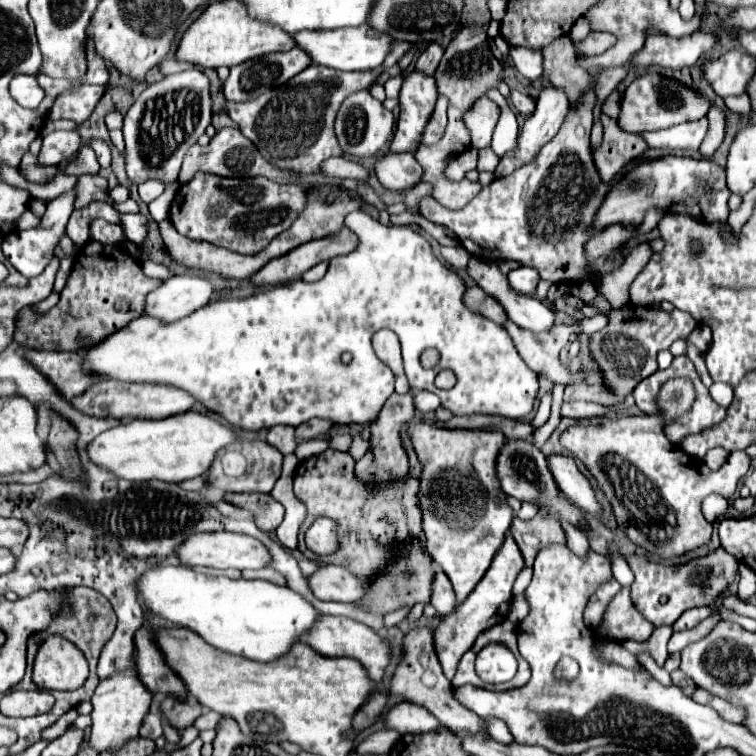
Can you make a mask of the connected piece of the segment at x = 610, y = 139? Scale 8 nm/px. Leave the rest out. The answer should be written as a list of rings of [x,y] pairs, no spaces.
[[[601,116],[603,142],[599,148],[593,148],[593,160],[603,182],[609,182],[629,160],[641,156],[647,150],[647,142],[637,136],[621,130],[617,122],[609,116]]]

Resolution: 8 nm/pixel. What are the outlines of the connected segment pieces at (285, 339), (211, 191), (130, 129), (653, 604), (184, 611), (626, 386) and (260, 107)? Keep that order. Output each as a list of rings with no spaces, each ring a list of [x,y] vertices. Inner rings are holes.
[[[355,210],[349,212],[345,218],[345,226],[349,226],[349,230],[353,230],[359,236],[359,248],[353,250],[347,256],[337,256],[331,258],[327,274],[319,280],[319,282],[305,282],[305,280],[293,280],[287,282],[283,286],[275,286],[271,290],[247,296],[247,298],[233,298],[233,300],[223,300],[223,302],[213,302],[207,304],[203,308],[199,308],[197,312],[193,312],[187,318],[181,318],[173,324],[163,324],[155,318],[149,316],[141,316],[133,322],[129,322],[129,326],[117,330],[117,334],[111,334],[105,342],[99,342],[97,346],[93,346],[93,350],[85,350],[83,352],[83,370],[99,380],[107,378],[107,380],[121,380],[121,382],[145,382],[145,384],[167,384],[167,386],[177,386],[185,392],[189,392],[197,402],[201,402],[207,410],[211,410],[213,414],[221,416],[223,420],[227,420],[231,426],[239,426],[245,430],[261,430],[261,428],[271,428],[277,424],[287,424],[287,426],[299,426],[311,418],[325,418],[331,420],[333,424],[359,424],[359,426],[367,426],[373,424],[373,418],[377,418],[377,414],[381,412],[381,406],[387,402],[387,398],[393,394],[393,372],[387,364],[383,364],[371,346],[371,338],[377,330],[381,328],[389,328],[397,334],[399,342],[401,342],[401,352],[403,352],[403,364],[405,364],[405,374],[409,378],[411,388],[415,390],[429,390],[435,392],[441,398],[441,406],[447,408],[449,412],[453,412],[455,416],[471,416],[471,414],[485,414],[485,416],[503,416],[503,418],[513,418],[513,420],[523,420],[531,414],[535,398],[537,398],[537,390],[539,390],[539,380],[537,374],[533,374],[533,370],[529,370],[529,366],[523,362],[523,358],[517,354],[513,340],[509,338],[507,330],[483,316],[479,316],[477,312],[471,312],[469,308],[463,306],[463,292],[465,292],[465,284],[463,280],[453,272],[447,270],[433,254],[429,242],[417,234],[411,228],[405,226],[383,226],[379,224],[373,216],[369,216],[363,210]],[[425,348],[437,348],[441,352],[441,360],[435,368],[425,370],[421,368],[419,356]],[[343,352],[351,352],[353,354],[353,362],[351,364],[343,364],[341,362],[341,354]],[[441,370],[451,370],[457,378],[457,384],[451,390],[437,390],[433,386],[435,376]]]
[[[197,174],[179,188],[169,218],[179,234],[193,240],[207,240],[239,254],[259,254],[269,242],[285,232],[305,210],[307,194],[297,184],[273,184],[269,178],[221,178]]]
[[[199,68],[171,74],[147,86],[125,114],[123,136],[127,144],[125,160],[129,178],[135,184],[149,178],[159,178],[161,182],[177,180],[185,152],[197,144],[199,136],[203,136],[205,128],[211,124],[211,108],[209,78]]]
[[[717,548],[707,558],[699,558],[677,568],[645,562],[643,556],[629,556],[627,562],[635,572],[635,582],[631,584],[631,600],[635,608],[653,626],[671,626],[689,608],[713,606],[717,596],[723,596],[723,592],[735,580],[735,574],[739,568],[739,562],[731,554],[727,554],[723,548]]]
[[[159,566],[147,570],[141,578],[137,578],[137,592],[141,606],[149,614],[161,616],[173,624],[195,630],[197,634],[201,634],[201,638],[205,638],[205,642],[217,646],[219,650],[245,656],[257,662],[271,662],[283,656],[289,650],[289,646],[295,644],[299,636],[311,628],[319,614],[305,598],[301,598],[287,586],[277,586],[267,580],[231,580],[225,576],[205,576],[193,572],[187,566]]]
[[[631,302],[617,310],[611,308],[607,312],[607,318],[607,326],[589,336],[589,352],[603,374],[605,388],[617,398],[629,396],[635,390],[637,382],[657,372],[657,354],[661,350],[669,350],[675,340],[687,338],[689,332],[697,326],[697,322],[683,310],[675,308],[671,312],[663,312],[653,310],[651,306],[637,306]]]
[[[395,42],[385,66],[381,70],[341,72],[325,66],[311,64],[301,74],[293,76],[283,86],[261,94],[249,102],[227,102],[227,112],[239,130],[257,146],[257,150],[277,168],[297,174],[319,174],[321,162],[331,156],[341,156],[333,122],[341,102],[353,92],[371,88],[385,68],[391,68],[409,50],[409,42]]]

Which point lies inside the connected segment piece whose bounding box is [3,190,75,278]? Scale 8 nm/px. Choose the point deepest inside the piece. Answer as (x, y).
(29, 251)

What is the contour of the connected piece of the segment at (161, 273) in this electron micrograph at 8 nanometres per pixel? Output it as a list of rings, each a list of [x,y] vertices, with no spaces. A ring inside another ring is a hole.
[[[149,260],[141,262],[141,270],[143,270],[145,276],[149,276],[149,278],[159,278],[159,280],[167,280],[167,278],[173,276],[165,266],[155,264],[155,262],[149,262]]]

